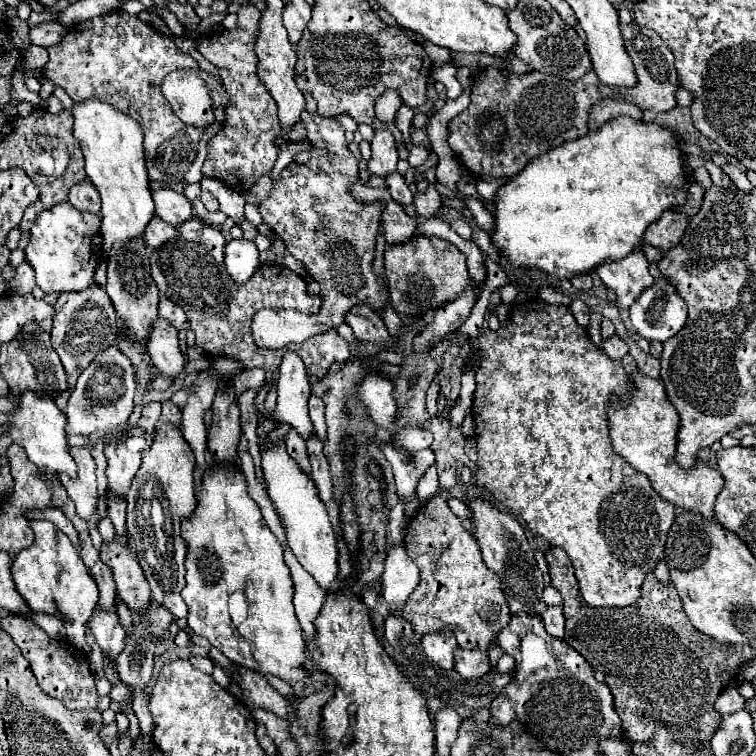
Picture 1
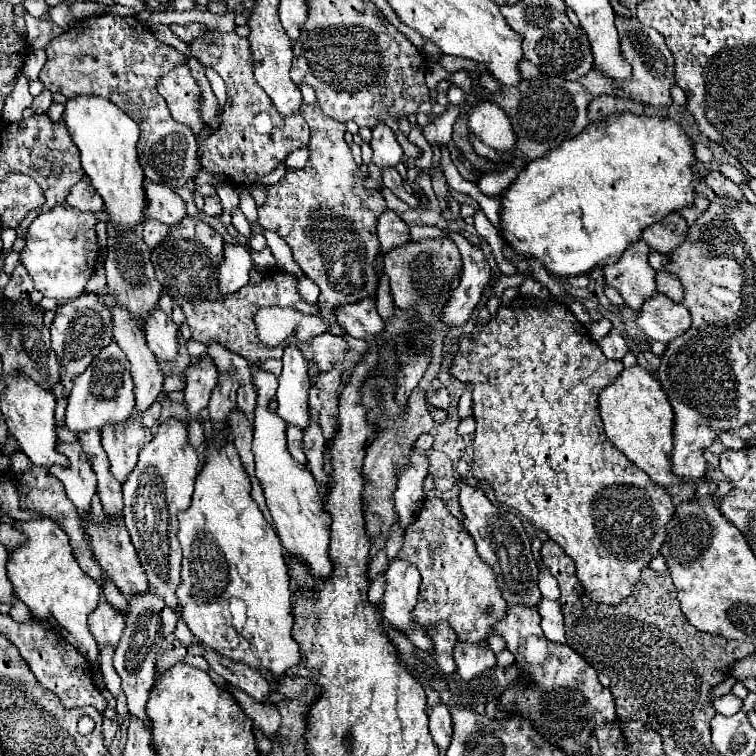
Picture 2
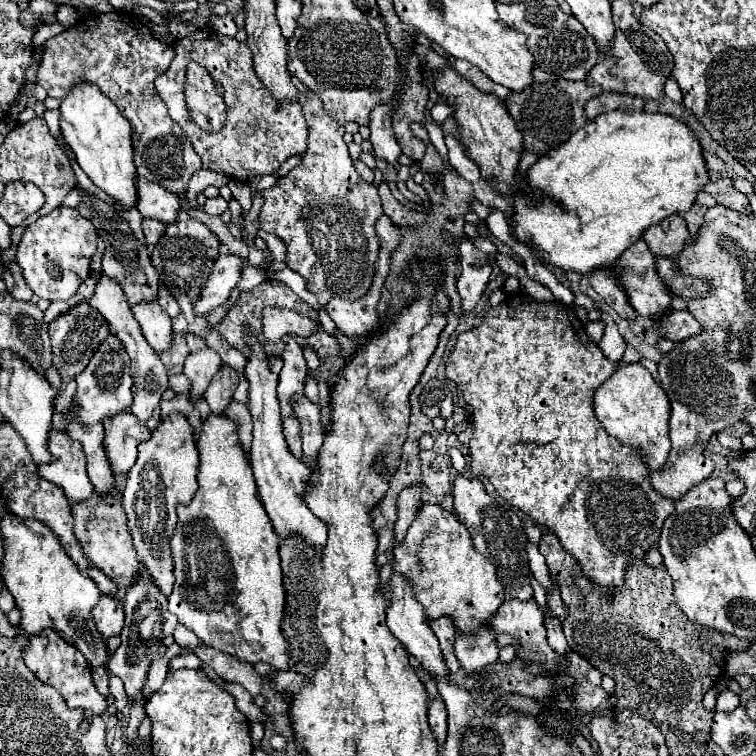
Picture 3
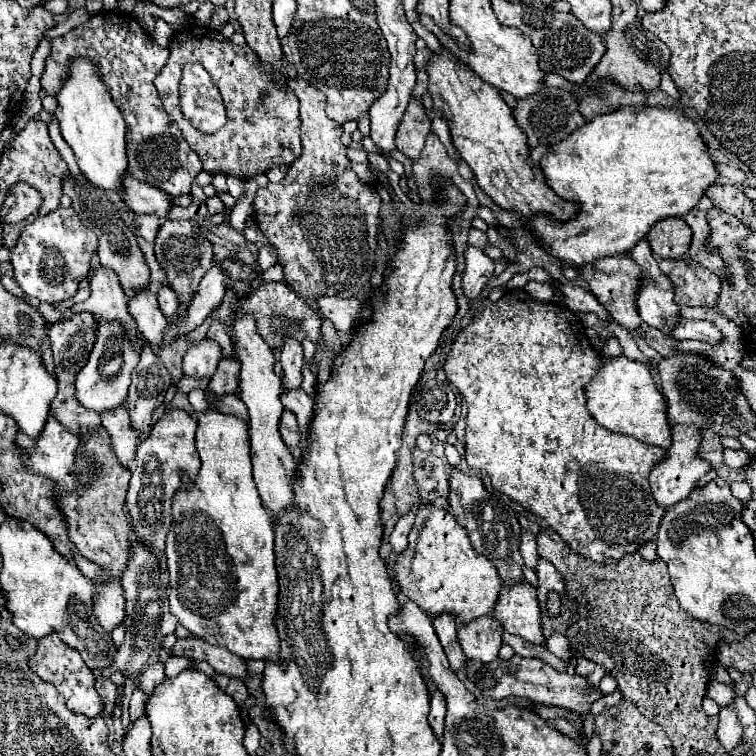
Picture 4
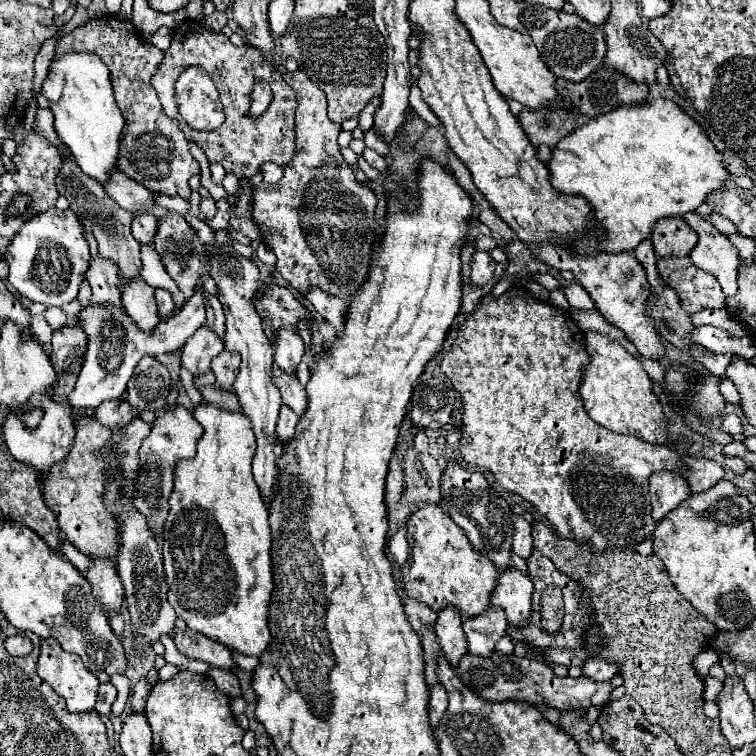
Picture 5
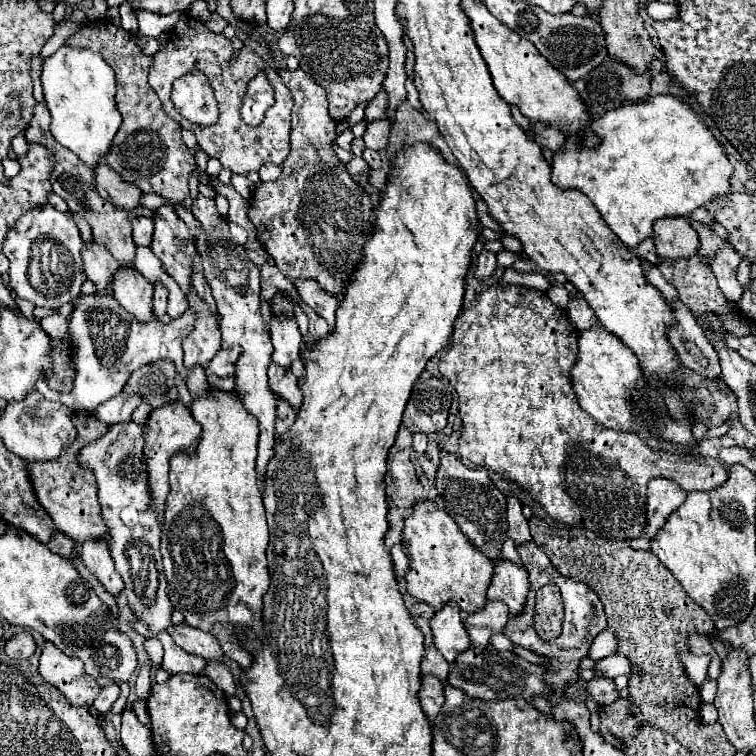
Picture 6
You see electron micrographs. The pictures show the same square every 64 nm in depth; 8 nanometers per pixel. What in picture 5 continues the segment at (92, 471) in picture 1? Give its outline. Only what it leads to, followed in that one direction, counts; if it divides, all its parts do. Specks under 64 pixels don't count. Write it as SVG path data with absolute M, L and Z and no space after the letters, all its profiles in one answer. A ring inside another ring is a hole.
M34 394L30 396L30 400L22 406L22 412L26 410L42 410L44 416L38 422L38 426L34 430L30 430L18 416L18 410L10 410L10 414L6 416L4 424L2 424L2 434L4 434L4 442L10 450L10 454L16 460L22 460L24 464L34 466L36 470L46 470L50 468L50 464L56 464L58 460L62 460L62 456L66 456L66 452L70 452L72 444L74 444L74 420L72 420L72 408L68 404L60 404L54 402L52 398L44 396L44 394Z

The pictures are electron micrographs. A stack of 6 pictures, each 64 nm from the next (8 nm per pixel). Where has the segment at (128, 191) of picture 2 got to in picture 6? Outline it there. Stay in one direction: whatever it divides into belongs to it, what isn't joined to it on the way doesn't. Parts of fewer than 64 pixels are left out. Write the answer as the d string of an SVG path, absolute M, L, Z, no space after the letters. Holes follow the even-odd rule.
M62 46L50 58L44 58L40 80L44 102L52 118L50 132L54 140L72 150L88 168L94 168L94 164L106 156L106 150L110 150L110 140L122 124L122 116L114 102L114 70L100 54L92 50Z

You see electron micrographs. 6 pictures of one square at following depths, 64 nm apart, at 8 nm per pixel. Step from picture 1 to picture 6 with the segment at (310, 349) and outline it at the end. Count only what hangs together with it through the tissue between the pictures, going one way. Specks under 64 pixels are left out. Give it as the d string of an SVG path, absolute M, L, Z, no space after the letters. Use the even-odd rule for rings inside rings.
M280 294L274 296L272 308L274 308L274 312L284 312L284 314L290 314L290 316L292 316L292 312L294 312L294 306L288 302L288 298L284 298L284 296L280 296Z

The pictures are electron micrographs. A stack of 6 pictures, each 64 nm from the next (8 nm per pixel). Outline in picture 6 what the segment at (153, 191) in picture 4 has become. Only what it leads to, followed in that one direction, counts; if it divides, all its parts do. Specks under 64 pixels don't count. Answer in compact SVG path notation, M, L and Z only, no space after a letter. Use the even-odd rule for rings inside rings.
M100 160L98 166L94 168L94 184L96 184L98 194L104 200L116 204L118 208L132 210L138 206L138 202L142 198L138 188L122 182L122 178L106 164L106 160Z

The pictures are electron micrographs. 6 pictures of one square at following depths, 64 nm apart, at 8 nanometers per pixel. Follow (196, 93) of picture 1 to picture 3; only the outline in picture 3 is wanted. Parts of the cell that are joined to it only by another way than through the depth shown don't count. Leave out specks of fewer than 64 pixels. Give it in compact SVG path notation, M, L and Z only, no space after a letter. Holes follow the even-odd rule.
M204 28L177 40L173 46L178 46L174 48L174 63L154 80L154 84L170 117L179 124L196 154L202 158L202 168L226 174L240 182L250 182L254 176L276 172L286 158L306 152L306 122L302 120L300 104L296 100L274 100L256 76L252 52L246 44L238 44L234 38ZM187 60L204 66L214 82L224 88L228 124L216 134L202 131L188 114L184 97L184 62Z

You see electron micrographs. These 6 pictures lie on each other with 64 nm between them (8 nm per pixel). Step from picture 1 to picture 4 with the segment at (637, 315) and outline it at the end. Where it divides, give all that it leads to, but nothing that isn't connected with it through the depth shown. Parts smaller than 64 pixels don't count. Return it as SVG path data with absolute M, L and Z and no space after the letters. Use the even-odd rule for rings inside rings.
M682 318L682 324L678 324L678 328L674 328L674 340L702 340L708 342L710 346L716 346L724 340L722 332L710 324L710 322L702 322L702 320L686 320Z

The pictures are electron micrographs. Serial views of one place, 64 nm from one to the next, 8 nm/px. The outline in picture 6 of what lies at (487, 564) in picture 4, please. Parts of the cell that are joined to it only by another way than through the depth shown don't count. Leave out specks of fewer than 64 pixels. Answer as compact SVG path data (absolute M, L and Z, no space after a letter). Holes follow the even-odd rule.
M430 500L416 502L412 506L412 514L404 520L402 546L408 556L408 594L418 598L420 602L426 602L434 610L440 610L448 600L454 600L466 614L482 610L494 564L488 556L472 546L472 542L462 534L448 512L440 510Z

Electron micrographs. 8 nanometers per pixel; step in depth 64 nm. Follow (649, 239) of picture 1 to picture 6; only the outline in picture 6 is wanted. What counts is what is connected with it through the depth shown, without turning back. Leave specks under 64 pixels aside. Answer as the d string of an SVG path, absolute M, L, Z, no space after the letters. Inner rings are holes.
M662 218L662 220L656 220L652 240L656 244L658 256L666 258L666 260L692 258L700 248L698 234L692 228L688 218Z

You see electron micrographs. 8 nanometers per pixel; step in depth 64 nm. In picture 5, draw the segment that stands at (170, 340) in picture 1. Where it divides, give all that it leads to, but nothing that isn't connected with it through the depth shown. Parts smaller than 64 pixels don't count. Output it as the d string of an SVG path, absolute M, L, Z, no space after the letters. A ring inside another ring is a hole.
M132 278L120 282L120 292L126 314L138 324L140 330L152 332L152 328L160 322L154 300L154 288L148 286L142 278Z

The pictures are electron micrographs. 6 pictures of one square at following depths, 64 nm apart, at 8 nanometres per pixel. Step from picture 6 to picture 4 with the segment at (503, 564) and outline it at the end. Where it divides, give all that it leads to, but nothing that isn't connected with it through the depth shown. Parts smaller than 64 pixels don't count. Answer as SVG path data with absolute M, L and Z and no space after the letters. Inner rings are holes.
M518 582L512 584L510 588L502 588L500 596L494 604L494 618L498 618L504 626L504 630L508 630L510 634L522 636L532 644L544 644L544 636L542 636L542 628L540 628L540 608L538 608L538 598L536 598L536 588L528 582Z

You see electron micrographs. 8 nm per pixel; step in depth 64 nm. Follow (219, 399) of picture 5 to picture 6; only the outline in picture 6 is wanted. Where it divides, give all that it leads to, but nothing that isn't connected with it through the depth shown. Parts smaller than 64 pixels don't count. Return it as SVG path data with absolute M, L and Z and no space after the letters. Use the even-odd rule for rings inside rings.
M192 368L188 370L188 376L186 376L186 386L190 390L192 396L202 396L208 388L208 382L204 378L204 370L202 368Z

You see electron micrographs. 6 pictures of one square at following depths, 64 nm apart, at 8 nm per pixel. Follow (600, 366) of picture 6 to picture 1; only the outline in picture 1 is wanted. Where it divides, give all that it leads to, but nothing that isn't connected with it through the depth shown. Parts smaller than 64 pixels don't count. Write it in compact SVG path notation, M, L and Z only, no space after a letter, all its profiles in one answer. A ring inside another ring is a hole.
M634 370L630 374L630 382L634 384L634 392L630 396L628 406L618 398L612 398L610 404L606 406L610 440L614 450L620 456L624 456L624 460L630 466L646 474L650 478L652 488L662 498L666 498L668 502L672 502L682 510L696 510L704 518L714 518L712 516L714 502L720 490L724 488L722 474L712 466L704 464L702 460L698 460L696 468L692 468L690 472L678 468L678 464L674 462L674 452L676 452L676 434L678 434L680 418L676 414L676 408L666 398L664 386L658 380L642 374L640 370Z

